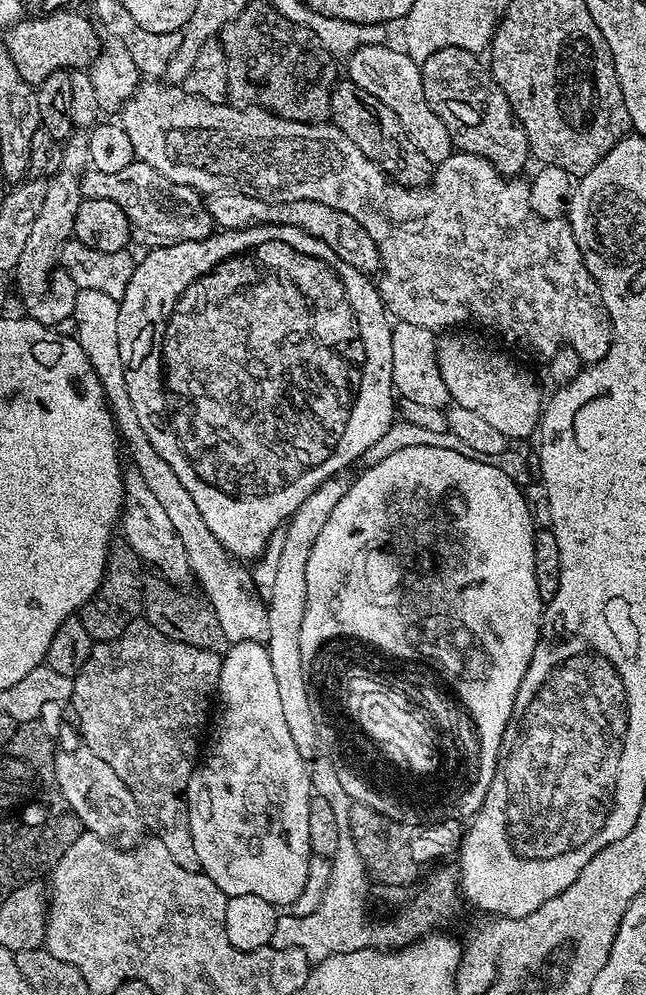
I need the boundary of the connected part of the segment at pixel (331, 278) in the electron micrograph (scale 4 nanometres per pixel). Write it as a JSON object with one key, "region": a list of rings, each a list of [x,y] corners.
{"region":[[[262,224],[256,227],[249,227],[243,233],[244,241],[231,248],[224,244],[224,240],[215,234],[209,234],[203,240],[177,240],[175,242],[164,242],[153,252],[148,252],[144,257],[139,257],[134,274],[126,286],[124,295],[120,300],[120,309],[118,310],[118,354],[122,358],[122,366],[126,374],[126,391],[130,394],[130,402],[134,402],[134,410],[138,414],[138,422],[142,422],[142,430],[146,430],[146,438],[150,438],[150,443],[154,445],[154,450],[166,458],[166,463],[170,465],[170,470],[178,474],[182,486],[186,486],[186,491],[190,493],[190,498],[194,498],[198,511],[202,514],[202,519],[206,526],[210,526],[210,534],[222,542],[222,546],[231,554],[232,557],[241,562],[252,562],[257,558],[263,557],[264,547],[268,544],[268,539],[272,535],[281,531],[282,525],[292,519],[292,515],[306,502],[306,498],[322,482],[326,482],[331,476],[343,473],[344,468],[348,468],[352,463],[359,461],[366,450],[370,449],[377,436],[385,434],[389,430],[393,421],[397,419],[397,401],[394,399],[394,389],[392,386],[392,330],[390,317],[382,301],[380,301],[380,289],[375,283],[372,284],[365,273],[360,272],[349,262],[343,261],[339,254],[335,252],[324,241],[312,237],[310,233],[304,232],[293,225],[282,224]]]}

